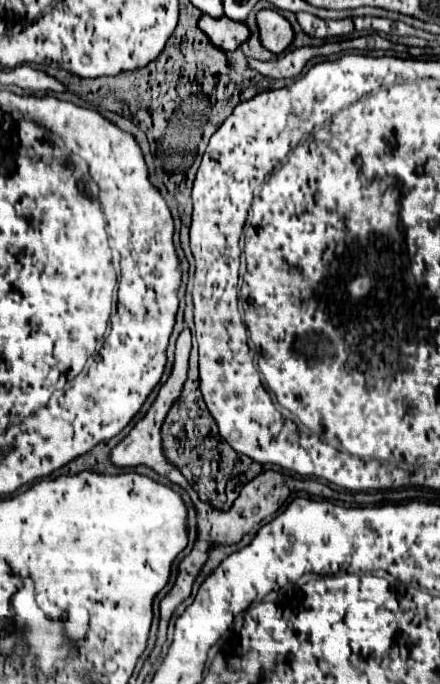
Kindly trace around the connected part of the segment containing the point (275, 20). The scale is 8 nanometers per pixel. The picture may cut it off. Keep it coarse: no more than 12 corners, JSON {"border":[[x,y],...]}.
{"border":[[261,10],[263,48],[283,52],[293,40],[291,24],[277,10]]}

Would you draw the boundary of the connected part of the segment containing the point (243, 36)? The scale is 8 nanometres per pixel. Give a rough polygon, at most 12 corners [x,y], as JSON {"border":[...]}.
{"border":[[203,14],[197,26],[225,52],[249,38],[243,22]]}

